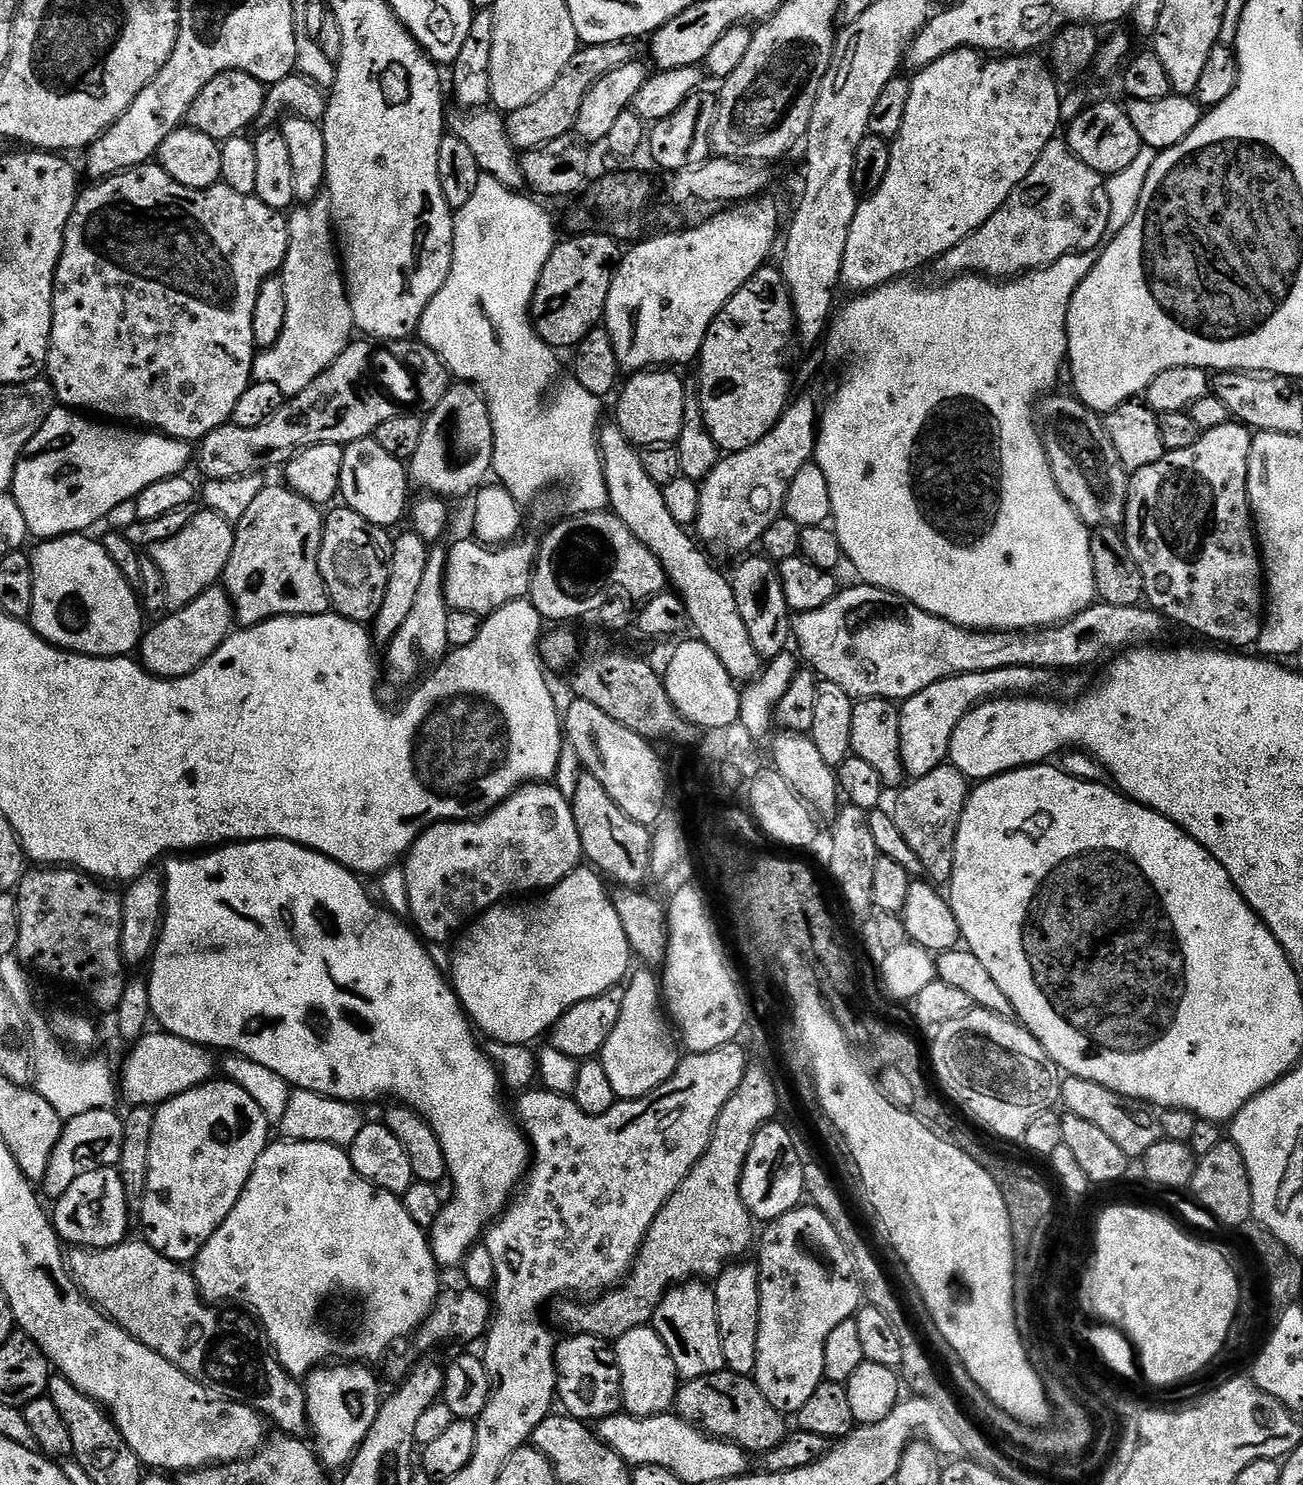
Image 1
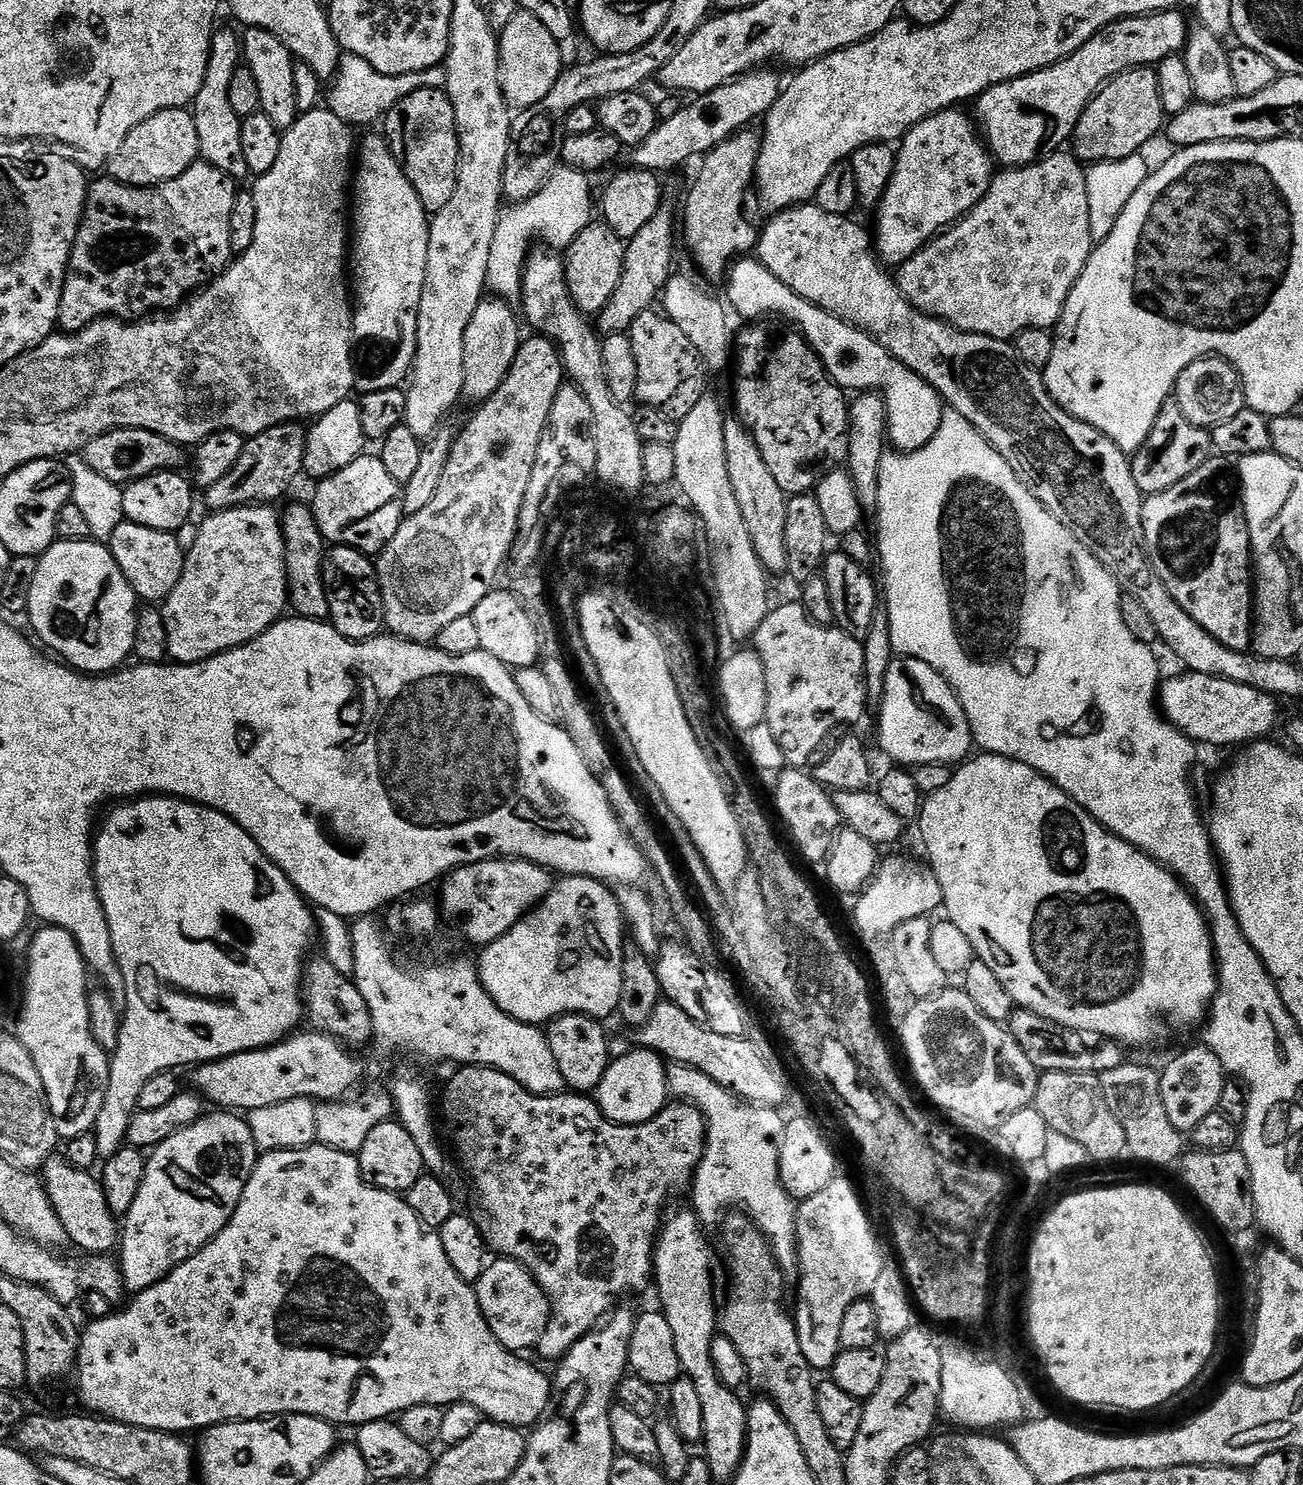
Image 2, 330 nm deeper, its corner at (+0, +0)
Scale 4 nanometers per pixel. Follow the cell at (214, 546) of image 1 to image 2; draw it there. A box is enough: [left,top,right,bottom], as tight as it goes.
[110,522,186,602]

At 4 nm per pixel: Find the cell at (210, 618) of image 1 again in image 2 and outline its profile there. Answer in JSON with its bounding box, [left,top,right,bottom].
[162,504,289,664]

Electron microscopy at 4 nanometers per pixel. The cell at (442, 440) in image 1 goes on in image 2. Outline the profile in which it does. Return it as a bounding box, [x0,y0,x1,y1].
[462,298,522,401]

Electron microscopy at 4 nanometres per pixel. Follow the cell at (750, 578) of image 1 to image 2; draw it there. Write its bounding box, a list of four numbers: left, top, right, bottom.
[724,419,789,573]

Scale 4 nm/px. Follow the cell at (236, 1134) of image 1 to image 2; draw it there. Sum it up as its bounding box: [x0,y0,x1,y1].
[120,1110,258,1293]

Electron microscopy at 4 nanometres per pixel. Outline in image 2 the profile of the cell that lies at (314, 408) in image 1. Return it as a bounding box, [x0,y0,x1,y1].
[82,428,190,486]

